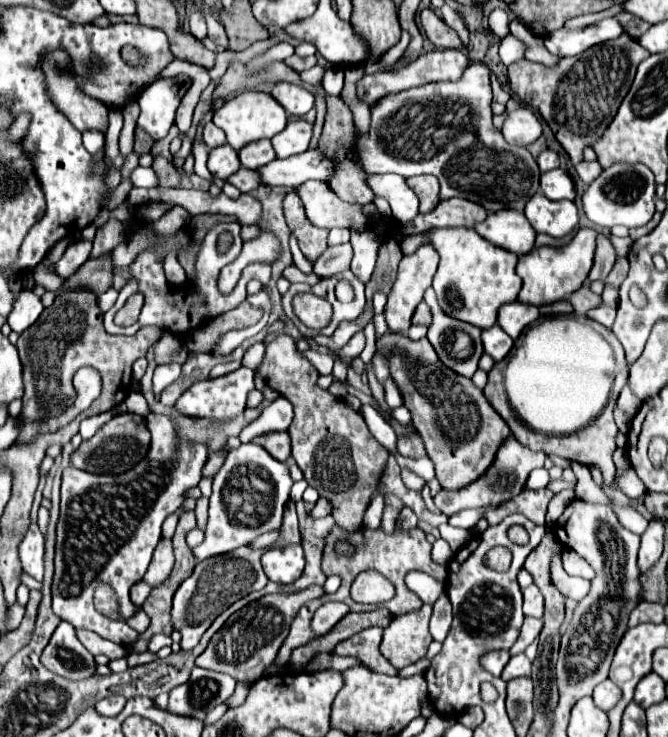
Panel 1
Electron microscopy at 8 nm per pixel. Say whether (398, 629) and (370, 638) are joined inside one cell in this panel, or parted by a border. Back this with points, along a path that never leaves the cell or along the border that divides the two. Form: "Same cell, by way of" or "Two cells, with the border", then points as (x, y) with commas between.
Two cells, with the border (384, 628), (380, 652), (393, 667), (399, 670)

